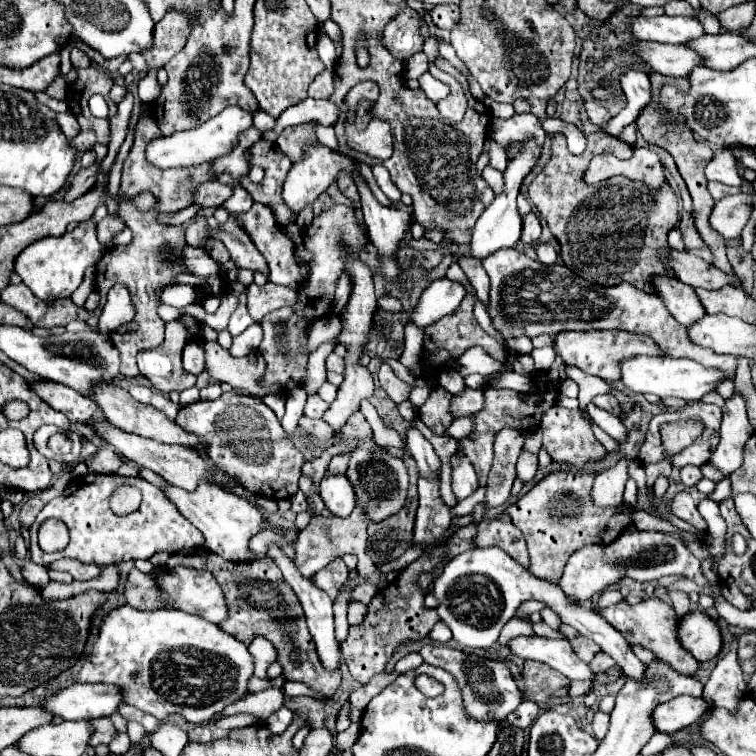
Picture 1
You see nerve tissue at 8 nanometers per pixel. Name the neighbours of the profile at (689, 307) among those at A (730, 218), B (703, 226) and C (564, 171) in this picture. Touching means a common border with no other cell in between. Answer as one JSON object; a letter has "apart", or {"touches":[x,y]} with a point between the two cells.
{"A":"apart","B":"apart","C":{"touches":[660,276]}}

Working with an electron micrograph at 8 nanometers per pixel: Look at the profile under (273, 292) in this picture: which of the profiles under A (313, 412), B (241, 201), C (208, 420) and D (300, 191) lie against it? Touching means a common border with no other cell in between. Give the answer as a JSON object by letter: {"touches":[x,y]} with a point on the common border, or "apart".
{"A":"apart","B":"apart","C":"apart","D":"apart"}

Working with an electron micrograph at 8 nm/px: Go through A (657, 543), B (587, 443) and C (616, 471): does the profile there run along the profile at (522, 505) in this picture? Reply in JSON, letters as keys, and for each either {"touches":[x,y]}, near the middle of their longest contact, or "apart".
{"A":{"touches":[584,546]},"B":{"touches":[574,469]},"C":{"touches":[593,499]}}

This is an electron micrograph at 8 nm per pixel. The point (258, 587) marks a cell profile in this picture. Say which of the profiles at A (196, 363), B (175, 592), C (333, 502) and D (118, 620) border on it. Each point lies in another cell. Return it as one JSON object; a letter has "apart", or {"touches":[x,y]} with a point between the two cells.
{"A":"apart","B":{"touches":[217,582]},"C":"apart","D":{"touches":[233,635]}}

